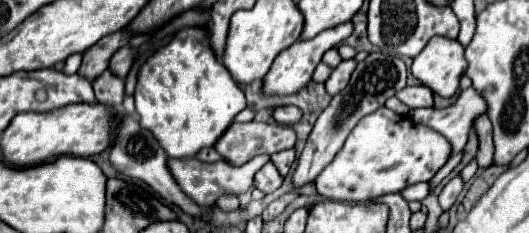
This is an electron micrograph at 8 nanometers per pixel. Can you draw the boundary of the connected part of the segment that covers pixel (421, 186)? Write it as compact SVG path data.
M419 182L419 184L411 186L411 188L405 188L401 194L403 194L403 198L407 202L411 202L411 200L423 200L429 194L429 182Z

